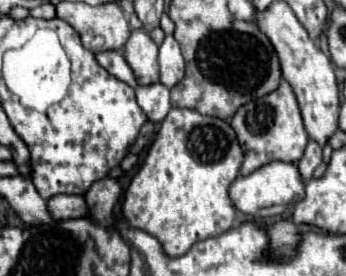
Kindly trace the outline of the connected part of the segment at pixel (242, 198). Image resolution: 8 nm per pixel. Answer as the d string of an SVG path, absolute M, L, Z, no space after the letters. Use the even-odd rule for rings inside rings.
M273 161L249 175L239 175L231 187L229 187L229 197L237 211L241 211L247 217L259 217L259 219L273 219L273 217L283 217L289 213L289 209L305 197L305 183L303 177L297 169L295 163L283 163L283 161ZM263 209L277 209L277 211L263 211Z

